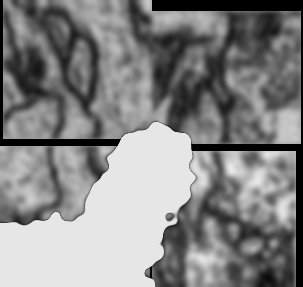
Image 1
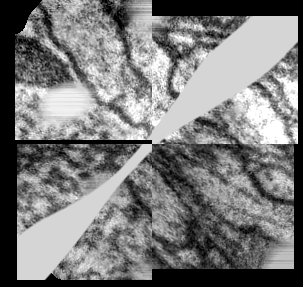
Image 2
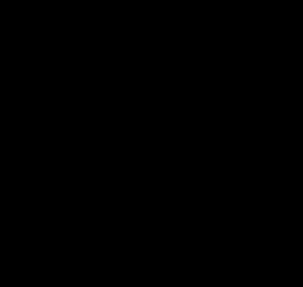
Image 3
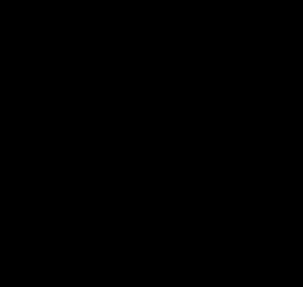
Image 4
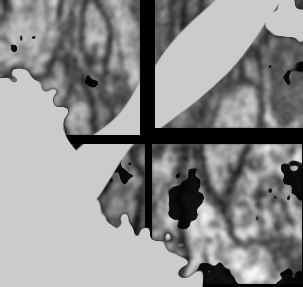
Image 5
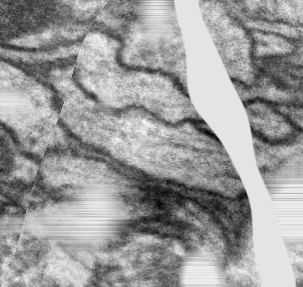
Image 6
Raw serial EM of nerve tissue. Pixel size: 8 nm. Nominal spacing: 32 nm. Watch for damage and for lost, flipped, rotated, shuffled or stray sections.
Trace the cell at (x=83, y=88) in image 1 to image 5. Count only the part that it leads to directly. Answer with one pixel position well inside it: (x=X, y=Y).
(x=95, y=27)

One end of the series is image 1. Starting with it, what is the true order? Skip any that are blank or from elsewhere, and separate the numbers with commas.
1, 6, 2, 5

